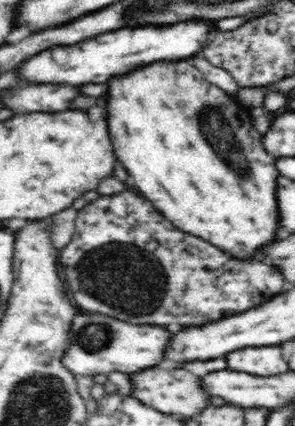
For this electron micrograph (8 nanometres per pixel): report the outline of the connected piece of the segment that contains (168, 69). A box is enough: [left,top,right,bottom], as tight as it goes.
[106,60,279,259]

